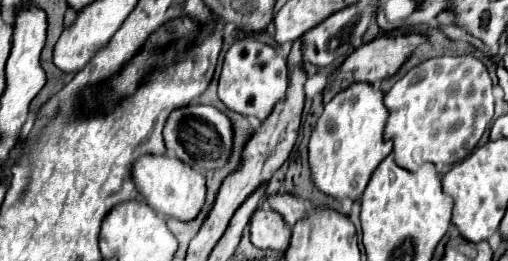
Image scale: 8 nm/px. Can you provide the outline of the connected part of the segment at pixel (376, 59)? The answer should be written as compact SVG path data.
M406 32L406 34L398 34L398 36L380 36L380 38L374 38L372 42L368 44L362 44L358 50L354 50L346 62L330 76L330 82L328 82L328 88L324 90L324 104L328 104L338 92L346 90L348 86L352 84L360 84L360 82L366 82L366 84L378 84L380 80L384 78L390 78L394 76L400 66L414 54L414 50L418 46L422 46L424 42L428 42L428 36L420 34L420 32Z

